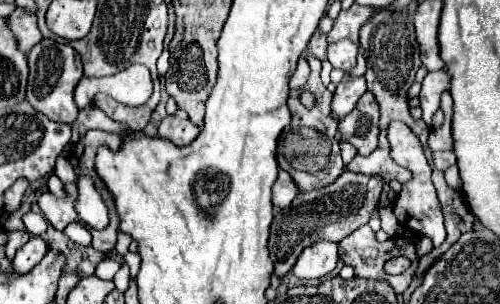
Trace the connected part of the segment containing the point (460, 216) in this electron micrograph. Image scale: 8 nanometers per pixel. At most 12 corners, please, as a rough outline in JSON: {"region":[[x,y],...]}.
{"region":[[433,168],[447,238],[439,248],[421,256],[417,274],[447,252],[463,232],[473,228],[475,216],[461,192],[447,186],[443,172]]}

